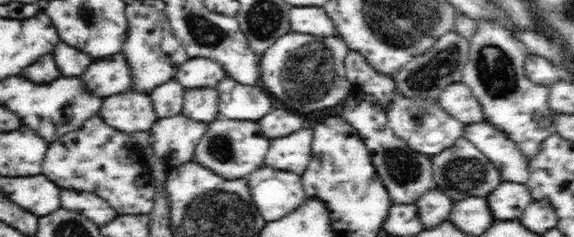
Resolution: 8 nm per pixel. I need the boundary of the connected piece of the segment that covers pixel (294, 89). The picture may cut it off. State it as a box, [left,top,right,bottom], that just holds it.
[259,31,354,116]

